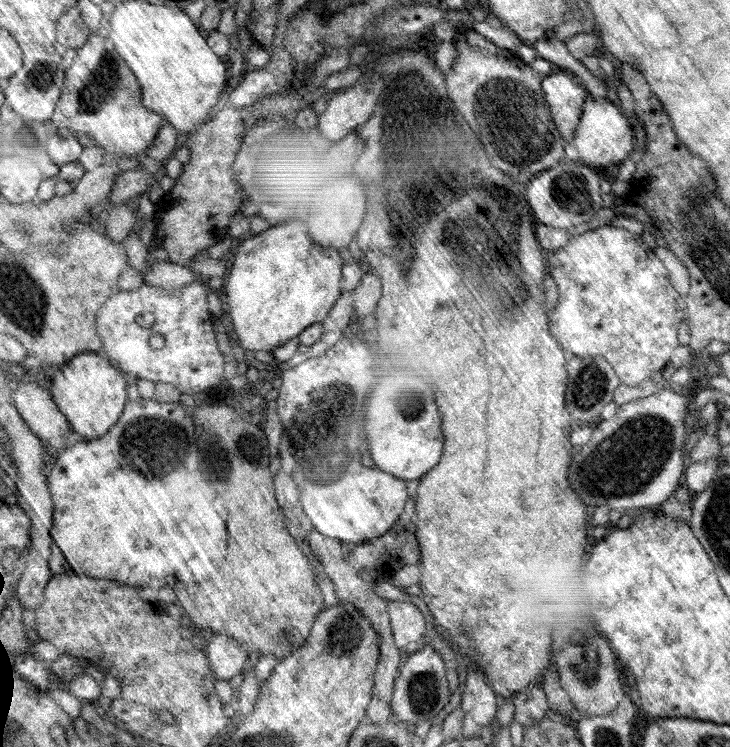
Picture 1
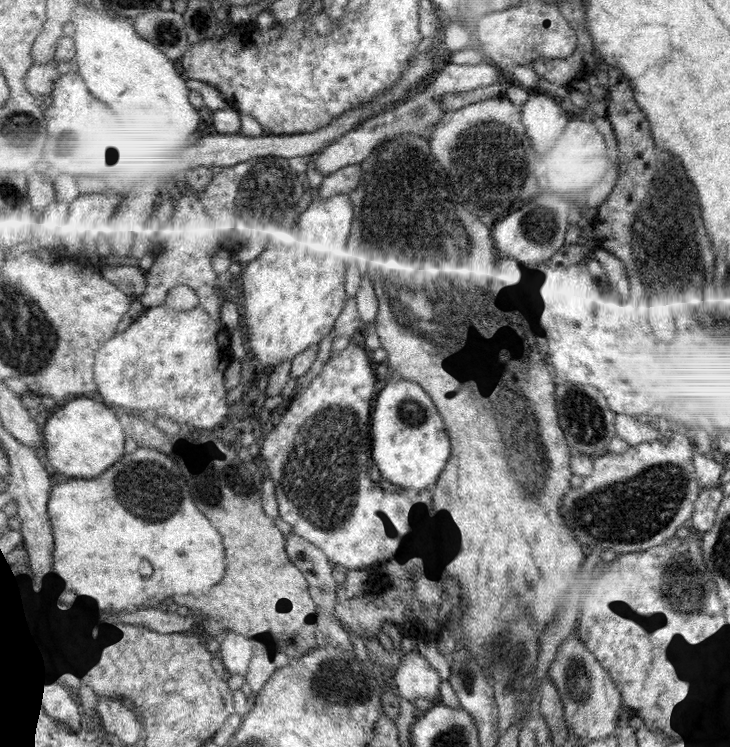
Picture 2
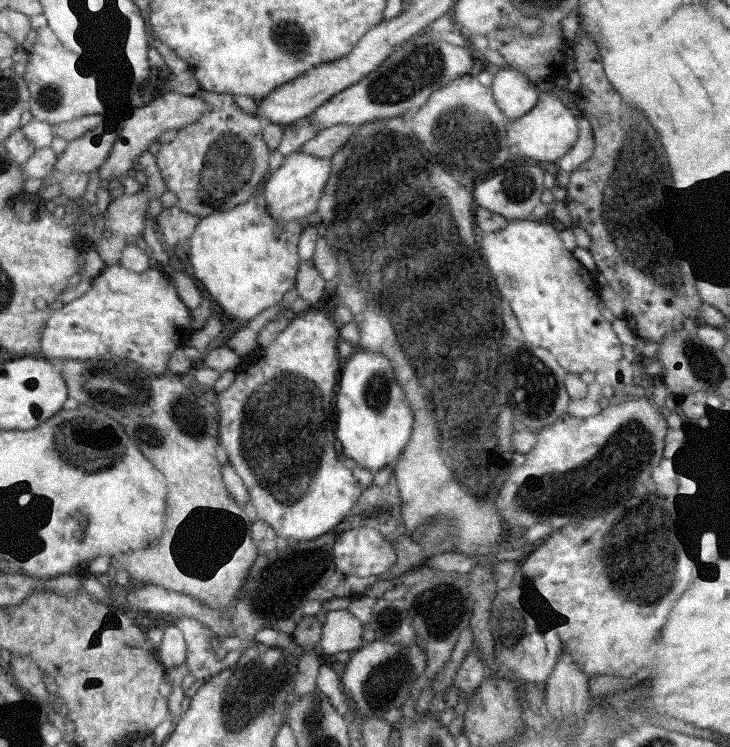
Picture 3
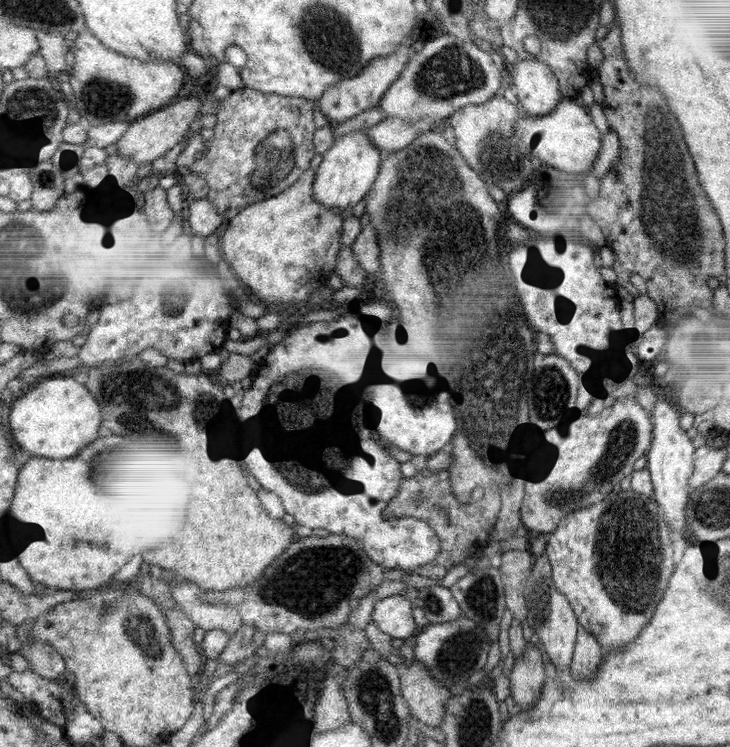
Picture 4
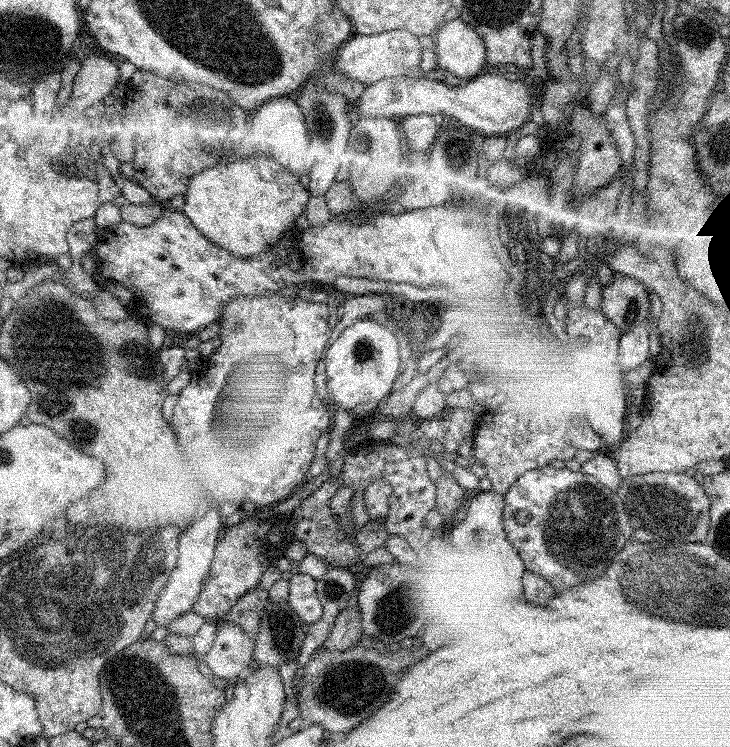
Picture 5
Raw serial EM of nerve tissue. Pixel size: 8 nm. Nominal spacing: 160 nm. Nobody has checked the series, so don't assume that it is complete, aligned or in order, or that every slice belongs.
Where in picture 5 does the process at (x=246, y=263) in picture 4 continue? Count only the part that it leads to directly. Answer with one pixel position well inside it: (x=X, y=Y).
(x=240, y=209)

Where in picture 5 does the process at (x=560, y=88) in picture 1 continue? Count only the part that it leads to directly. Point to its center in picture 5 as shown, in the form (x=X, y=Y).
(x=460, y=51)

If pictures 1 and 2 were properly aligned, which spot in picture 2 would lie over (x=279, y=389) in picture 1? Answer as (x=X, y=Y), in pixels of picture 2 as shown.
(x=278, y=431)

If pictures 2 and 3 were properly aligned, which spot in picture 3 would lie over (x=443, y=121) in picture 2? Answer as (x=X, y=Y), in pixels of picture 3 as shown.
(x=413, y=97)

